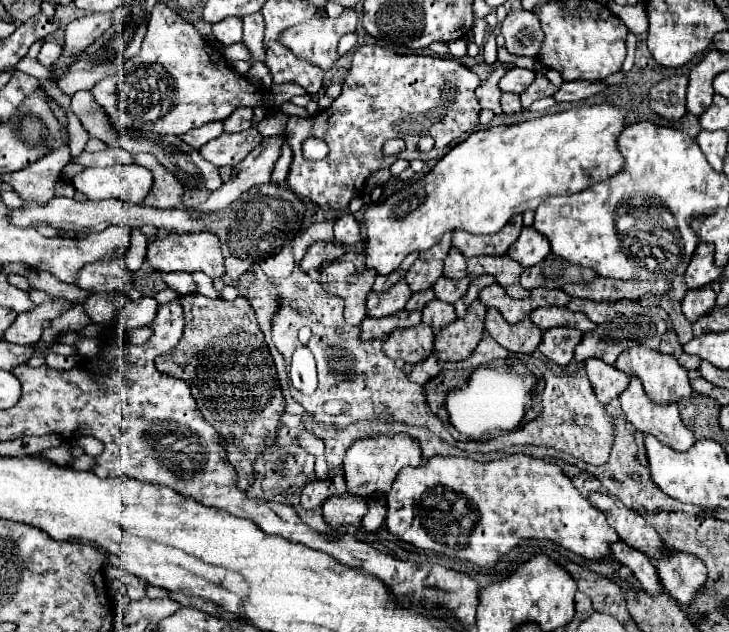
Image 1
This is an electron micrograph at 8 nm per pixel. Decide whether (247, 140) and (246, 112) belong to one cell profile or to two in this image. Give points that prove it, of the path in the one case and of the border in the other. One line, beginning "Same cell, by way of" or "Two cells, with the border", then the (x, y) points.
Two cells, with the border (225, 132), (237, 133), (245, 131), (246, 129), (250, 129), (250, 127), (252, 127)

